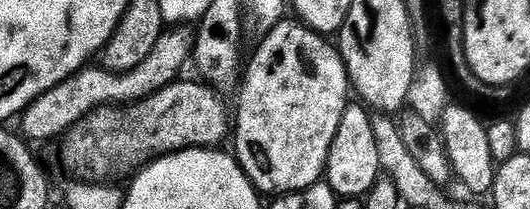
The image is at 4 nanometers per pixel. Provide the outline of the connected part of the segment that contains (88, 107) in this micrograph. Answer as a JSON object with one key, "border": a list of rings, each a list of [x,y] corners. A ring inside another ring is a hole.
{"border":[[[174,26],[162,33],[151,55],[140,64],[140,67],[125,74],[111,73],[98,67],[89,67],[45,92],[35,100],[20,116],[20,134],[28,142],[43,143],[62,138],[69,130],[93,113],[94,110],[110,105],[132,105],[151,97],[155,93],[171,86],[182,78],[185,67],[194,60],[197,31],[194,26]]]}

